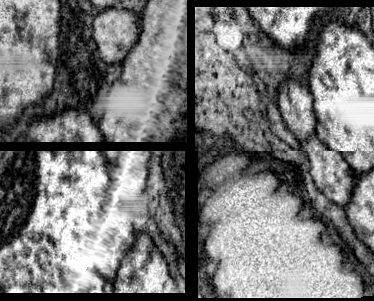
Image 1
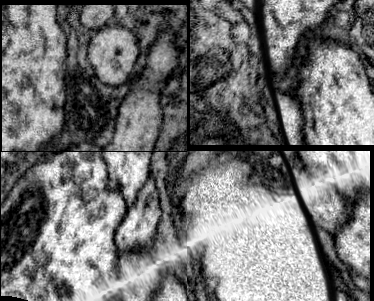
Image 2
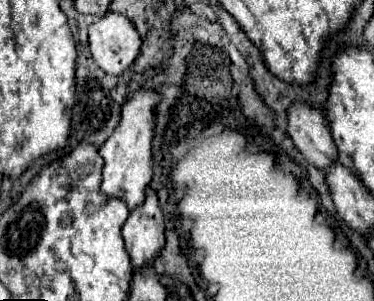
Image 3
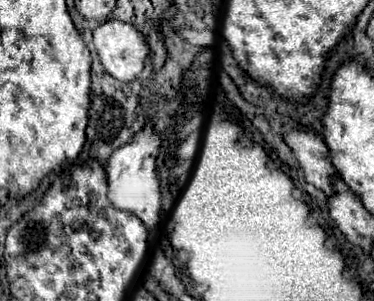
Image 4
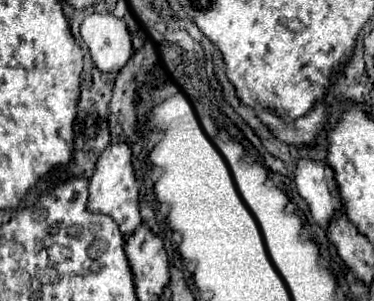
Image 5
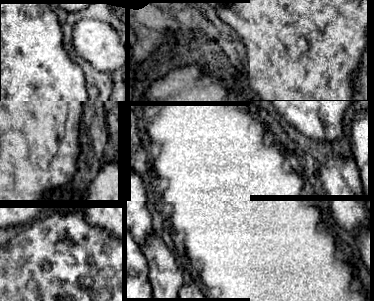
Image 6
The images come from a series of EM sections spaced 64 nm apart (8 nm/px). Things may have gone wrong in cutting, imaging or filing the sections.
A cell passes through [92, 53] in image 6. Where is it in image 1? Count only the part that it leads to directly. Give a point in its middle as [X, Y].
[115, 31]

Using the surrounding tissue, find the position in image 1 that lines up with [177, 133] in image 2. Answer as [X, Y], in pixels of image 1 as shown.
[172, 105]

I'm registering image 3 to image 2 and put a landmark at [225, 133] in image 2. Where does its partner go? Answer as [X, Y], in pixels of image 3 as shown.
[230, 135]

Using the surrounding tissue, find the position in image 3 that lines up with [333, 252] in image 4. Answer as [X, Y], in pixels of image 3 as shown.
[346, 254]

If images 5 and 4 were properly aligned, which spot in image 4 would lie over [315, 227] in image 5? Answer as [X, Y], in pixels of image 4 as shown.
[325, 215]

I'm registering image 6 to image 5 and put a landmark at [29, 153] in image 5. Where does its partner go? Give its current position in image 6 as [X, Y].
[29, 154]

